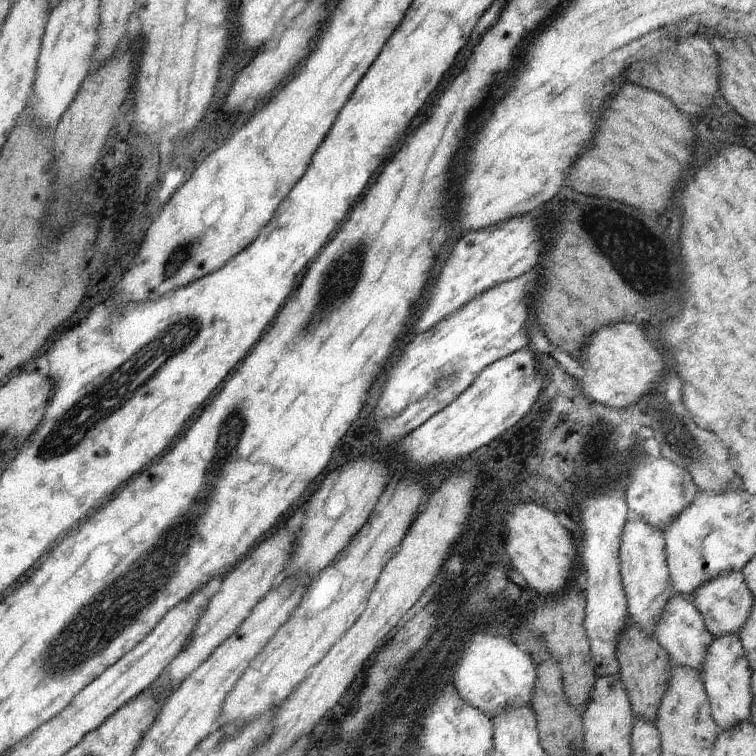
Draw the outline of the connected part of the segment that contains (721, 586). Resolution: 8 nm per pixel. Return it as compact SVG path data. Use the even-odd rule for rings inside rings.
M740 571L719 573L713 580L705 581L692 592L692 603L701 615L705 628L714 636L737 635L749 620L754 598Z

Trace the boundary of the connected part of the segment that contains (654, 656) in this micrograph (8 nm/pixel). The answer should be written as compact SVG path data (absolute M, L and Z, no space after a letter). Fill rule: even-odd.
M631 622L618 644L618 661L620 662L619 676L622 677L632 702L635 719L643 717L656 722L659 706L665 693L669 690L673 676L673 658L669 651L657 638L647 635L642 627Z

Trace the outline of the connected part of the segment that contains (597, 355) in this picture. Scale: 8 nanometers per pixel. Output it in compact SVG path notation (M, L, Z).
M629 322L613 323L592 334L579 364L586 369L583 378L577 380L581 392L591 401L616 409L630 407L651 394L665 375L663 354L639 326Z

